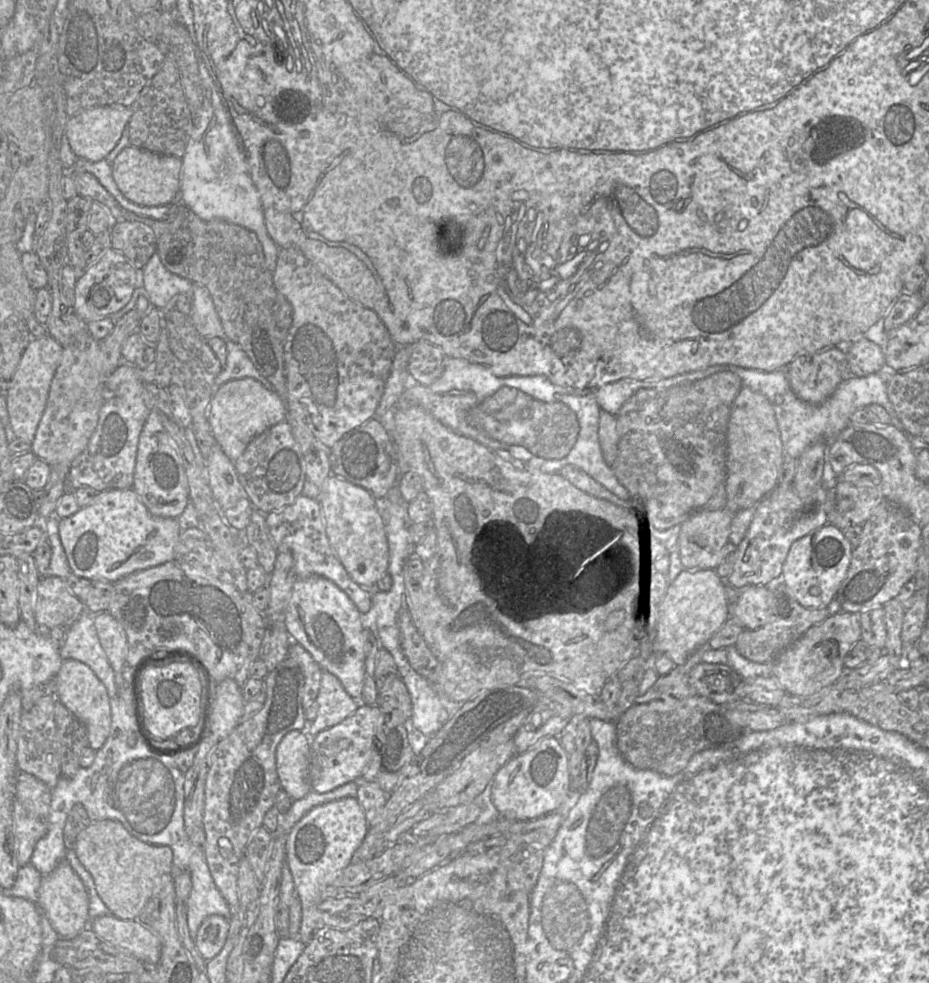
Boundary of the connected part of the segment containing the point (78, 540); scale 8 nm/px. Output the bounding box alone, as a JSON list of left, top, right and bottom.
[59,489,181,583]

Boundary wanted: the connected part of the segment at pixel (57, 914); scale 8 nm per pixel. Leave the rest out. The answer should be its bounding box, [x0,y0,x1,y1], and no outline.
[38,859,91,938]

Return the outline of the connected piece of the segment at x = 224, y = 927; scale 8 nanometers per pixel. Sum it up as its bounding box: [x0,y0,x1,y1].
[194,915,229,961]

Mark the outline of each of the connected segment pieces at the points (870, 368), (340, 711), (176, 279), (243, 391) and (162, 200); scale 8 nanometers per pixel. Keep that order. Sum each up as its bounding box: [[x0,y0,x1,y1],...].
[[846,338,886,377],[301,671,362,745],[139,252,193,308],[206,378,286,463],[111,145,182,206]]

